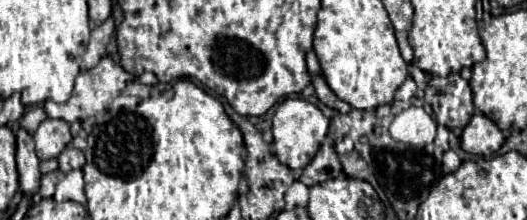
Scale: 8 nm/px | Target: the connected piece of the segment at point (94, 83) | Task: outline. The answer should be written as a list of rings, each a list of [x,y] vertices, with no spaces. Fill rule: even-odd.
[[[103,57],[97,67],[79,73],[79,77],[75,79],[73,95],[69,97],[69,101],[65,101],[65,103],[45,101],[43,103],[43,111],[47,113],[49,119],[63,119],[67,123],[93,117],[93,115],[103,113],[103,111],[107,111],[111,107],[111,101],[125,89],[125,85],[127,85],[129,79],[131,79],[131,75],[119,63],[115,63],[111,57]]]

